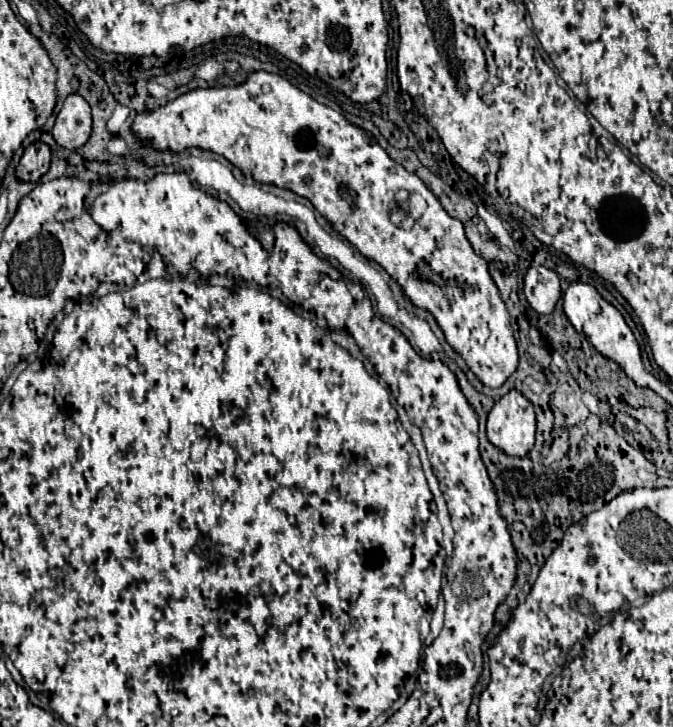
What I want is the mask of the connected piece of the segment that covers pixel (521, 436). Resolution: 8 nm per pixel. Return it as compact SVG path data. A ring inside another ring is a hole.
M518 390L502 396L488 414L488 440L508 456L526 456L534 446L534 432L534 408Z

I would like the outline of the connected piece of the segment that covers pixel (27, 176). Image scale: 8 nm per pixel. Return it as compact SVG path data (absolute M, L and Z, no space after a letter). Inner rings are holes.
M34 142L30 144L18 166L16 166L16 176L24 182L38 182L40 176L44 176L50 168L50 158L52 158L52 152L50 152L50 146L44 144L44 142Z

